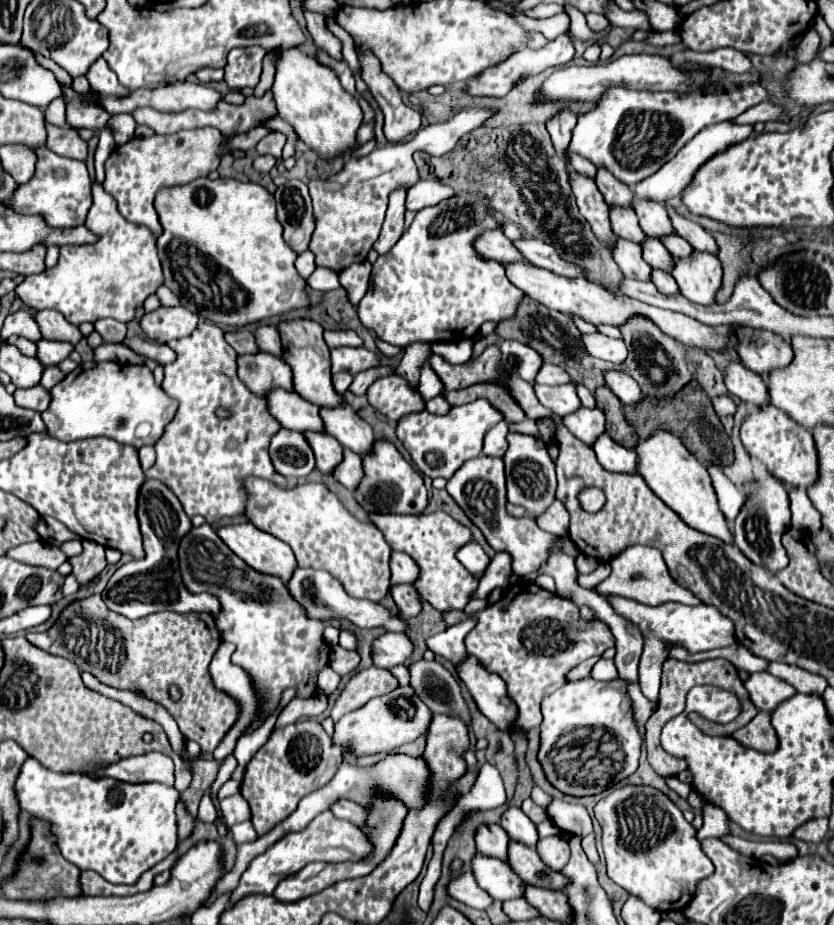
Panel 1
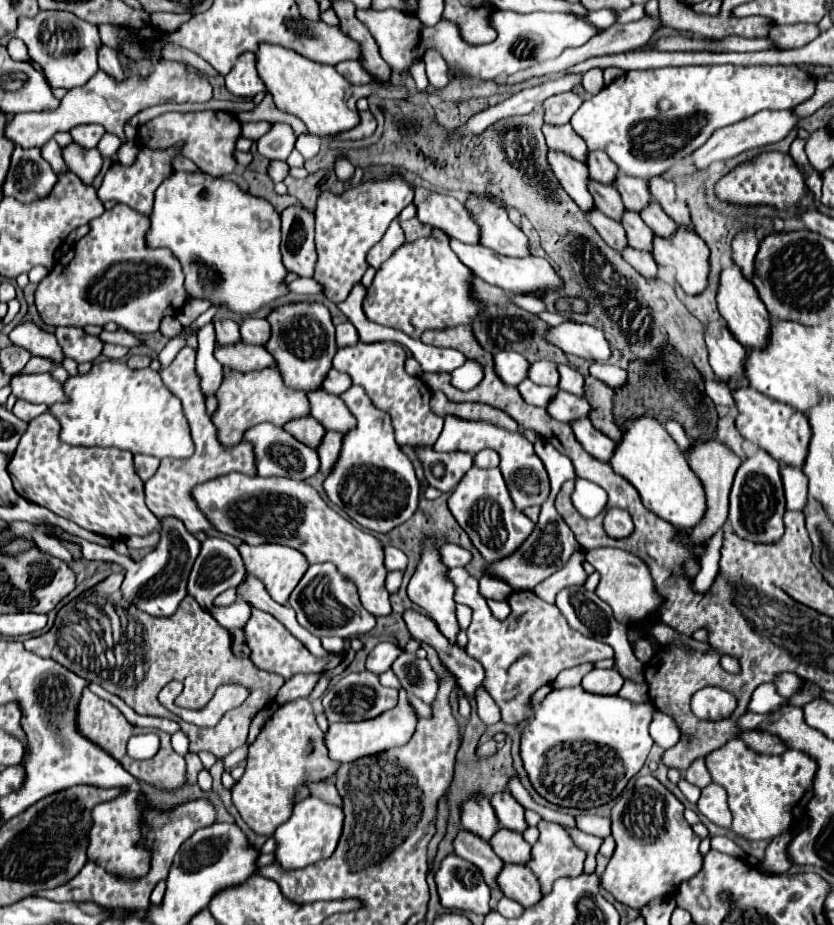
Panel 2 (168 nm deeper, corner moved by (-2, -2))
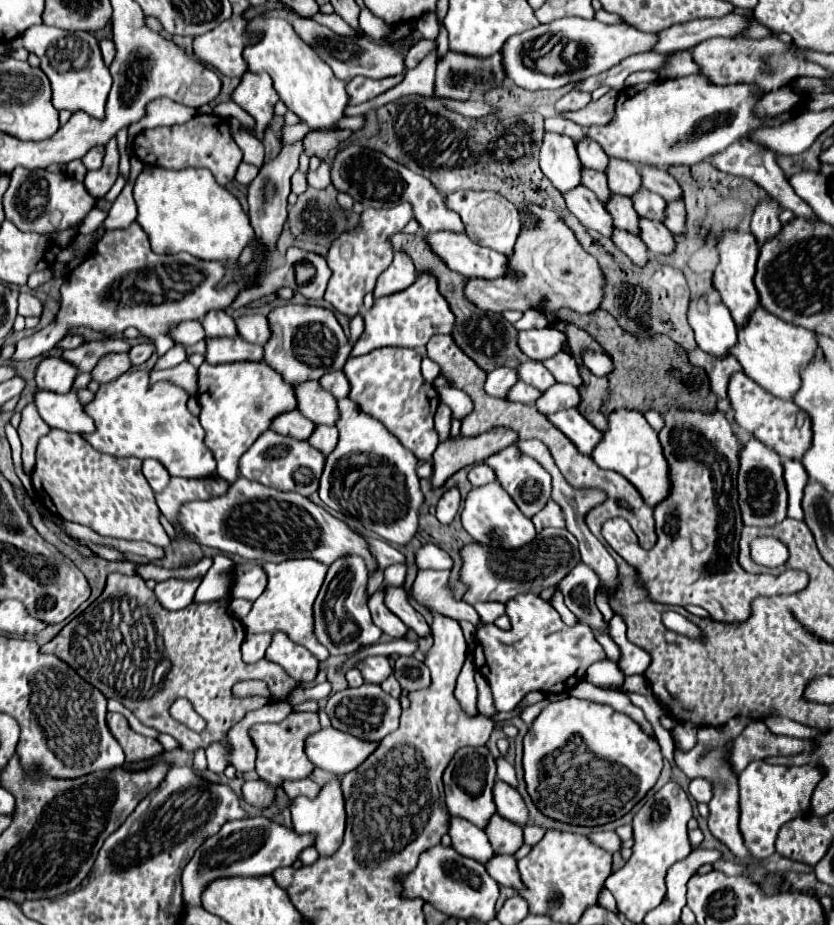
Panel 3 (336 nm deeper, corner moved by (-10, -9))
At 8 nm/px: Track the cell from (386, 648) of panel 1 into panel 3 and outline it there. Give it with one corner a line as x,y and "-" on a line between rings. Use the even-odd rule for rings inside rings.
370,657
366,661
358,663
358,669
362,671
362,677
366,683
382,683
392,675
392,665
388,657

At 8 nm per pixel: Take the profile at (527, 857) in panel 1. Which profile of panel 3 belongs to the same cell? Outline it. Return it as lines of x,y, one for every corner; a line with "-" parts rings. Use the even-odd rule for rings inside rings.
494,815
486,827
486,835
496,855
514,855
524,845
524,835
520,825
512,825
504,817

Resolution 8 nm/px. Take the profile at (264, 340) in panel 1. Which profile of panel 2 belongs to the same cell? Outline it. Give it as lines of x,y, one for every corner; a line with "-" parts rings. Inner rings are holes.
246,316
240,324
240,338
246,344
260,344
262,346
270,338
270,324
266,320

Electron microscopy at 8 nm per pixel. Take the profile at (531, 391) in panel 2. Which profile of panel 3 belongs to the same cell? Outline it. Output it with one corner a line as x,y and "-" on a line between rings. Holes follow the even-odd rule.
520,381
520,385
514,385
514,389
510,389
508,393
508,399
510,401
518,401
518,403
528,403
528,405
534,405
538,401
538,397
542,397
542,391
526,385

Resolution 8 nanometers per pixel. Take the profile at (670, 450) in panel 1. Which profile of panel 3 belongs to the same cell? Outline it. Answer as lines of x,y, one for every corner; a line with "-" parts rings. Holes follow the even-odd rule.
618,409
608,417
608,431
604,433
602,441
596,445
592,459
602,467
624,475
642,495
648,507
656,507
672,493
672,479
670,479
670,465
664,457
662,443
658,439
658,431
650,427
646,417
640,411

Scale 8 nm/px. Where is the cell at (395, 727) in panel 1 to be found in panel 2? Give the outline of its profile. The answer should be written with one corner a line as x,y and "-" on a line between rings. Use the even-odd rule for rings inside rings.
400,690
400,700
398,700
398,706
394,710
388,710
374,720
330,724
326,734
324,734
324,742
328,748
328,756
334,762
350,762
350,760
356,760
356,758
362,758
368,754
376,754
376,752
406,744
410,740
410,736
414,734
414,728
416,728
416,712
408,702
406,692

